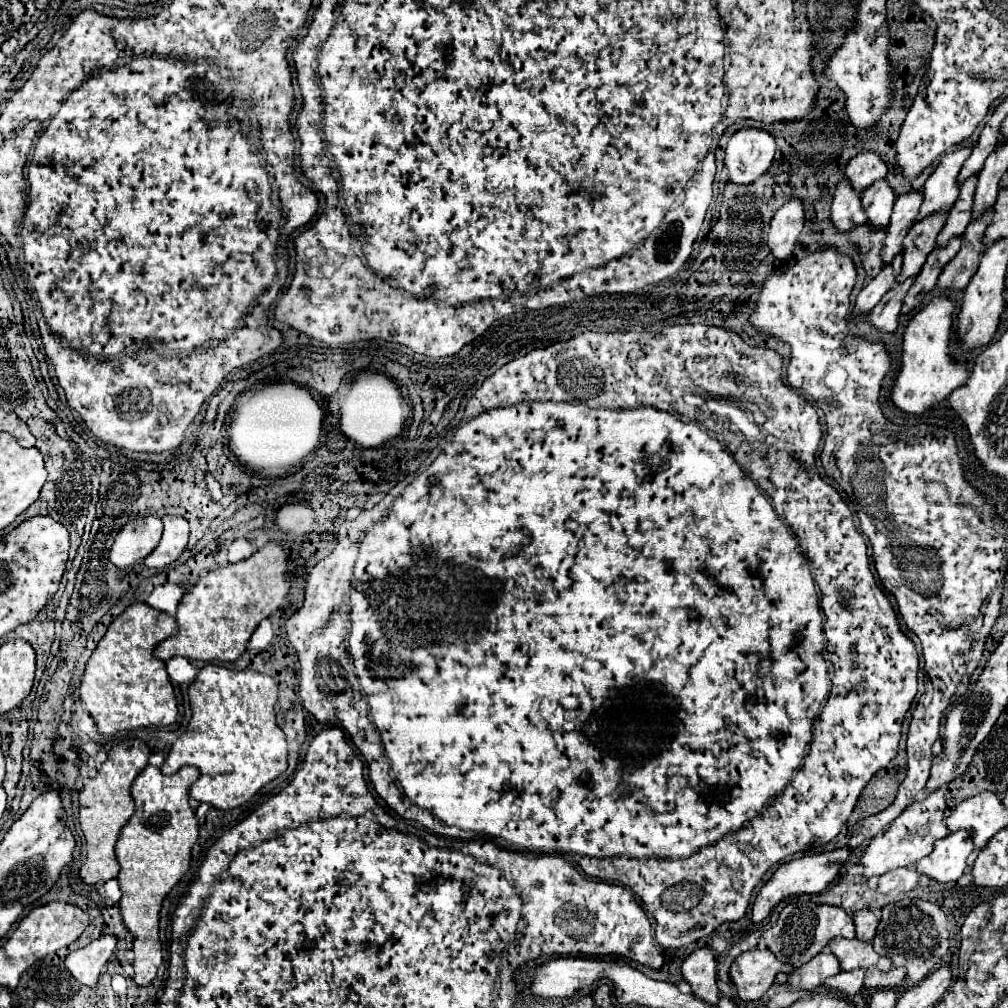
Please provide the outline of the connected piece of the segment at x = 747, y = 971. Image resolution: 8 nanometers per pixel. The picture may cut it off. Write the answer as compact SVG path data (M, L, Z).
M767 949L741 953L731 965L731 983L737 987L741 1001L757 1001L773 985L777 973L791 973L793 967L777 961Z

